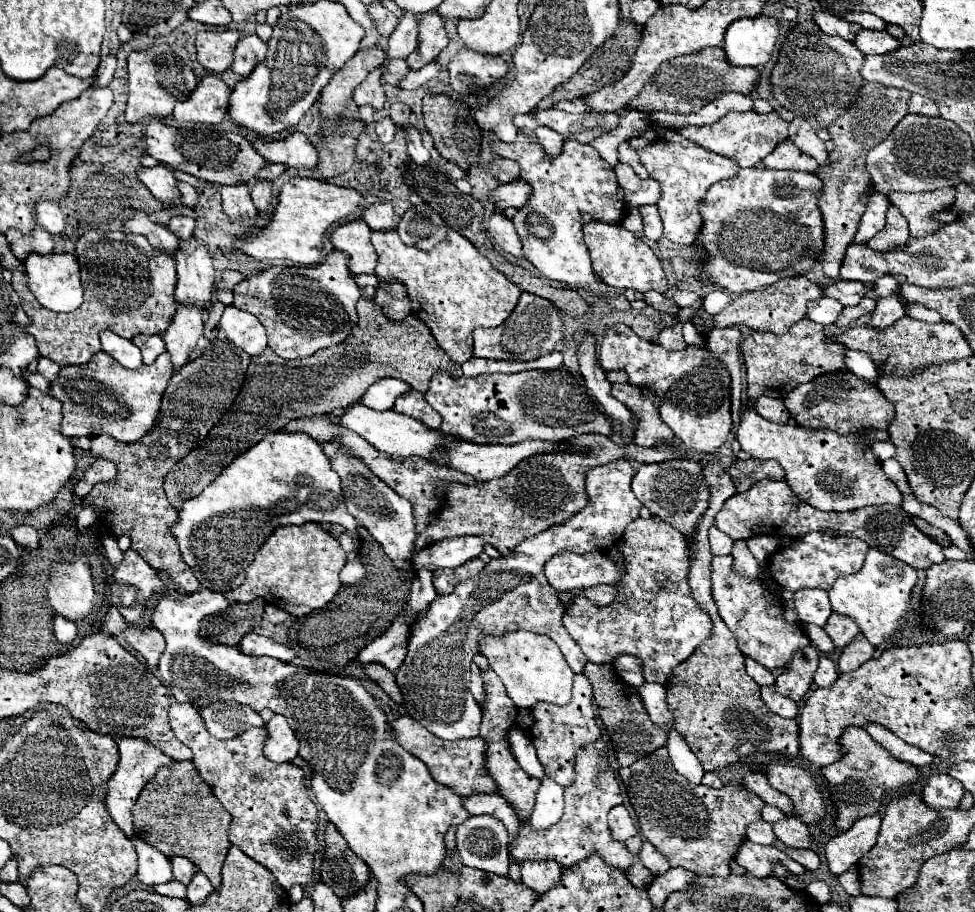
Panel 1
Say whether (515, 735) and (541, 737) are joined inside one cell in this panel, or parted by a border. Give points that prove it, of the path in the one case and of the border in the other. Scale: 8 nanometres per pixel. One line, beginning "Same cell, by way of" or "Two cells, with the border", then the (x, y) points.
Two cells, with the border (524, 729), (528, 737), (530, 737), (532, 745), (536, 748), (536, 755), (540, 763), (544, 765), (546, 776)

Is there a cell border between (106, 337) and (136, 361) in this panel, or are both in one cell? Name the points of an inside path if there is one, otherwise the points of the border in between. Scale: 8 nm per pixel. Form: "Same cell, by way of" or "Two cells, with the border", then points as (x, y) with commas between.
Same cell, by way of (135, 357)

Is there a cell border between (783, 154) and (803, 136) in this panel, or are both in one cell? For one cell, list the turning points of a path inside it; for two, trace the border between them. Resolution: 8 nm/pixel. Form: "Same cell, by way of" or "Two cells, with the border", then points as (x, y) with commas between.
Two cells, with the border (789, 138), (794, 142), (794, 145), (796, 145), (798, 149), (801, 149), (806, 155), (812, 156), (819, 166)

